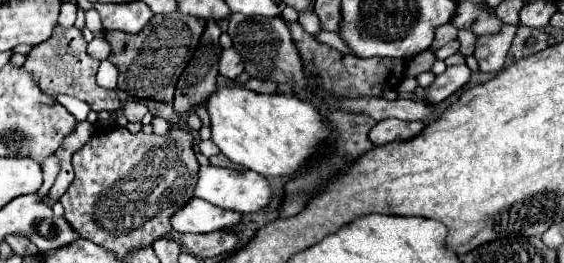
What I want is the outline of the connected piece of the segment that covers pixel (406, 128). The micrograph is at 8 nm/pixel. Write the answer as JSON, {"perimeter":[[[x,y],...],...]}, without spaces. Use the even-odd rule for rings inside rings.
{"perimeter":[[[383,119],[371,131],[369,139],[373,145],[385,145],[391,141],[405,141],[415,137],[423,129],[419,121],[401,121],[401,119]]]}

